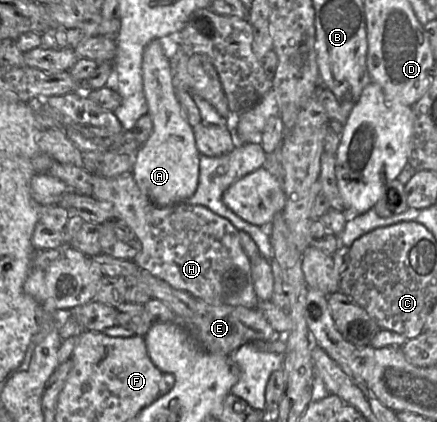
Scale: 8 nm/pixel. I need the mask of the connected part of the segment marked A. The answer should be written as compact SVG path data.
M161 39L151 41L142 61L143 86L153 131L134 154L132 173L140 190L157 206L166 207L186 201L196 191L200 173L200 153L193 127L184 118L173 86L172 67Z

